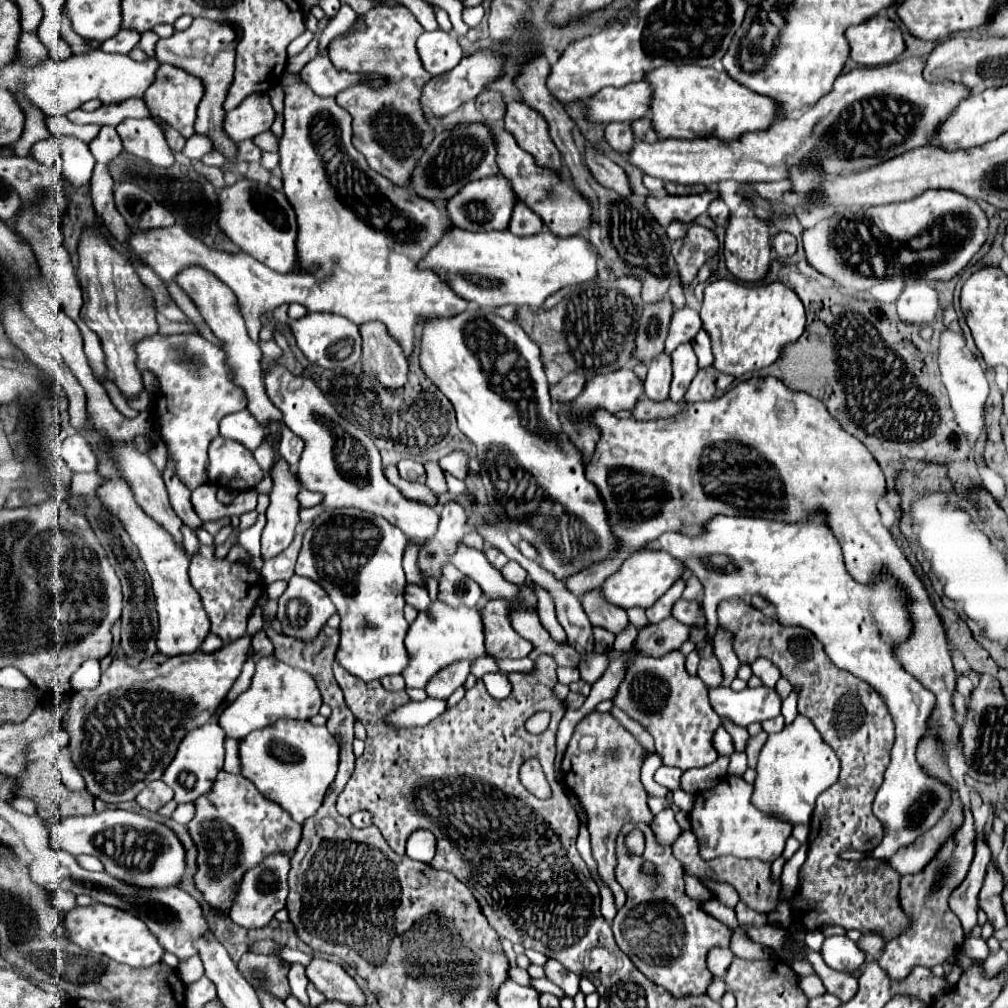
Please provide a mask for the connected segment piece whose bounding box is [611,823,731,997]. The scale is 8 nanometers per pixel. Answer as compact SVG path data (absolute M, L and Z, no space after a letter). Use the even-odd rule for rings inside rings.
M627 823L617 839L617 879L621 883L621 887L627 893L627 903L623 905L623 909L617 911L615 919L613 919L613 933L617 937L617 945L619 949L629 955L629 959L633 961L633 965L651 981L655 981L657 985L665 987L667 991L671 991L675 997L683 997L683 995L701 995L705 993L709 981L711 981L711 973L705 965L705 957L707 951L711 947L727 947L729 945L729 929L719 923L715 917L711 917L709 913L703 911L701 901L691 899L685 893L684 871L681 869L681 863L677 861L669 847L659 847L659 843L655 843L653 831L649 829L649 825L645 823ZM639 829L643 831L645 837L645 853L641 857L631 855L625 847L625 837L629 831ZM641 859L649 859L655 869L657 869L657 879L647 877L641 873Z

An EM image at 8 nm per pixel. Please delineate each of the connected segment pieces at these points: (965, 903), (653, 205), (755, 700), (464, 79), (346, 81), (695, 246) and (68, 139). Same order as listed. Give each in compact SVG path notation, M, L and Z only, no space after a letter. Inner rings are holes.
M977 831L975 857L973 857L973 863L969 867L969 873L967 873L965 881L951 893L951 899L949 899L953 913L963 923L965 939L971 937L971 929L977 925L977 893L979 893L979 887L983 885L983 875L987 871L989 861L991 861L989 845L985 841L983 831Z
M705 191L699 195L665 195L661 199L649 195L645 199L647 209L651 211L653 219L661 225L667 227L673 219L679 219L683 223L695 221L701 213L707 211L709 203L717 197L717 193Z
M727 687L709 689L711 707L719 717L729 717L733 723L747 727L753 721L765 721L781 715L783 699L775 689L757 687L733 691Z
M479 51L479 53L473 53L469 57L463 57L461 63L453 69L453 71L447 71L443 75L437 75L437 77L431 77L423 89L421 89L421 97L419 97L419 103L421 103L421 109L423 109L423 115L425 119L431 119L431 117L445 117L449 113L453 113L455 109L459 109L463 103L475 99L487 83L491 83L493 79L497 79L499 75L503 73L503 57L499 53L493 53L493 51Z
M317 55L315 59L311 59L301 71L299 75L303 77L303 81L319 95L319 97L335 97L339 91L351 87L351 83L359 83L359 81L367 81L369 77L361 77L361 75L351 75L345 71L337 71L331 61L327 59L327 55Z
M689 225L687 235L679 241L673 241L671 253L675 257L683 285L689 285L695 281L699 267L711 255L715 255L717 249L719 249L719 241L715 233L701 225Z
M63 135L55 139L59 145L61 173L63 173L65 183L71 185L73 189L79 189L85 183L89 183L95 161L93 161L93 155L89 153L87 143L79 141L73 135Z

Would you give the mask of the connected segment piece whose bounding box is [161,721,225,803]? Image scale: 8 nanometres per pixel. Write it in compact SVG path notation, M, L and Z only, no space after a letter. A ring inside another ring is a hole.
M209 721L203 727L195 727L183 737L183 741L179 743L175 759L171 761L171 765L167 767L167 771L161 777L175 791L177 803L195 801L197 797L201 797L205 791L211 789L211 785L215 781L215 775L223 769L223 755L225 755L223 743L225 743L225 735L223 735L223 729L219 727L217 721ZM187 773L193 773L197 777L197 783L195 783L193 789L187 789L183 785L183 775L187 775Z

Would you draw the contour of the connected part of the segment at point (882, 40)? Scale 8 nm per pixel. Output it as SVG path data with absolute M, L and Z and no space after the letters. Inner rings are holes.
M877 15L861 25L849 27L845 35L851 47L851 59L865 67L893 63L905 51L903 29L887 15Z

